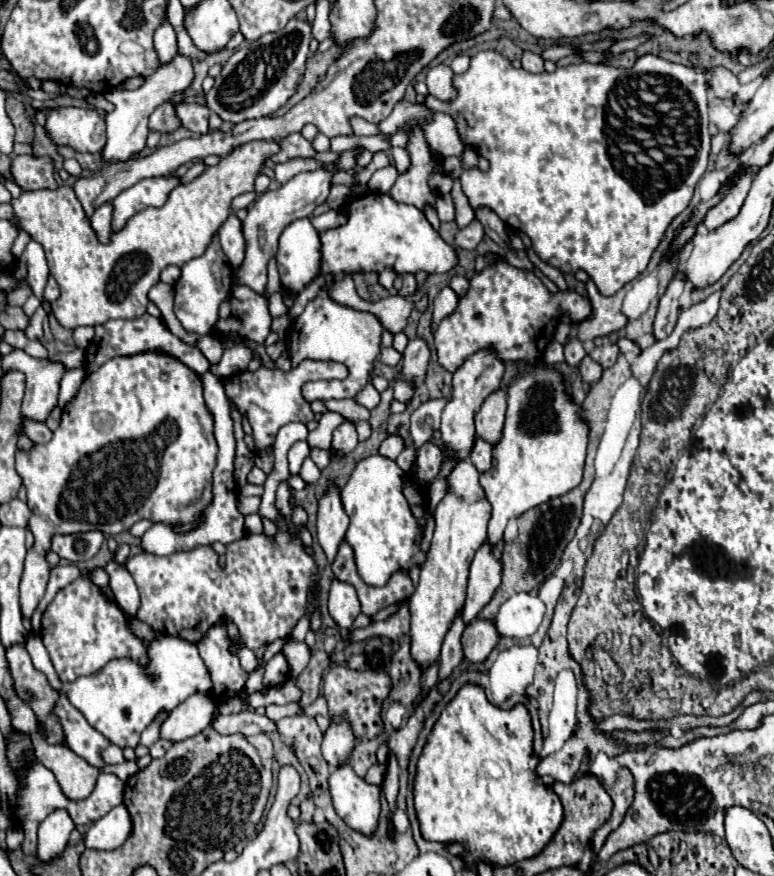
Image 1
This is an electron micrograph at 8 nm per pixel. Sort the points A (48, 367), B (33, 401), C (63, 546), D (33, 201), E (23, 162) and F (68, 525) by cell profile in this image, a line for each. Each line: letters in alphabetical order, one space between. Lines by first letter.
A B
C
D
E
F

